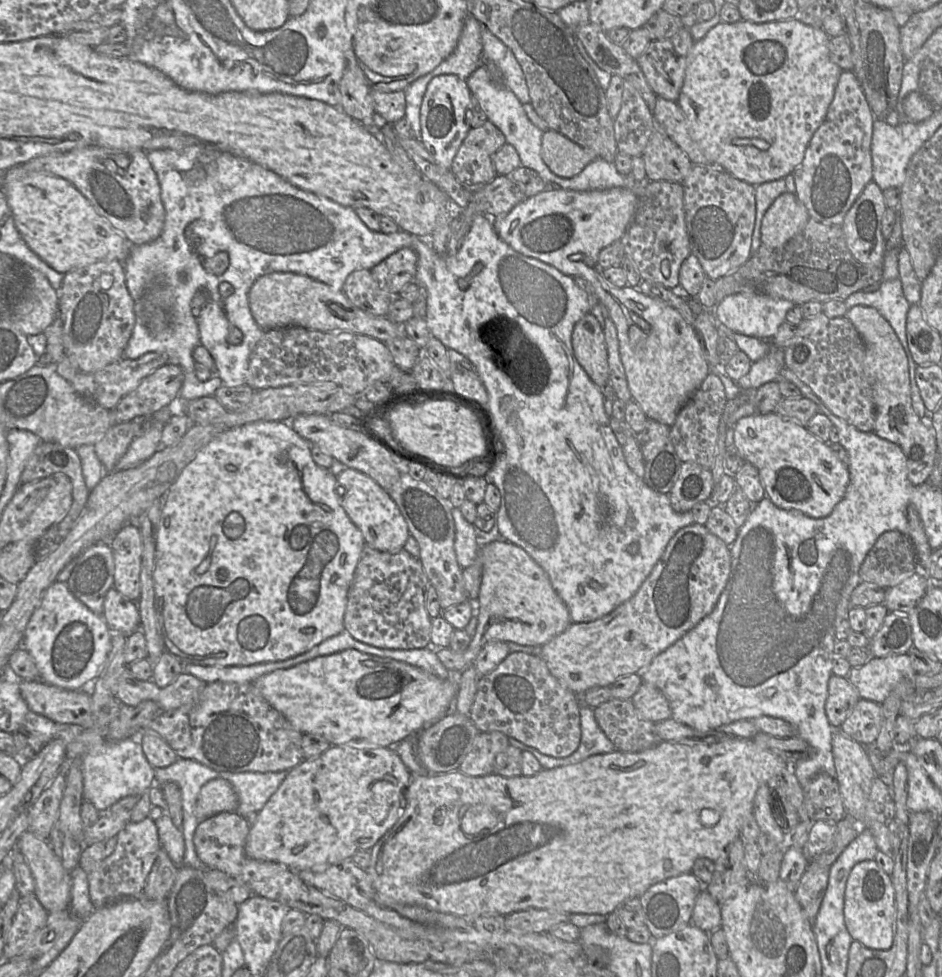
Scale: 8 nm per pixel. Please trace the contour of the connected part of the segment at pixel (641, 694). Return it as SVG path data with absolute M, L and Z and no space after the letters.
M643 682L631 701L643 719L654 723L672 715L669 701L658 688L649 683Z

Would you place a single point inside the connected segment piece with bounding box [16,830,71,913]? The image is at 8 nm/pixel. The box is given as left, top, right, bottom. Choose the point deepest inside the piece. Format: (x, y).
(52, 889)

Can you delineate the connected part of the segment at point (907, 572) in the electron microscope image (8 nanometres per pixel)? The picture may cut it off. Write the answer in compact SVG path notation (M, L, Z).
M884 532L866 555L859 575L861 583L890 588L903 582L919 569L916 549L906 534Z

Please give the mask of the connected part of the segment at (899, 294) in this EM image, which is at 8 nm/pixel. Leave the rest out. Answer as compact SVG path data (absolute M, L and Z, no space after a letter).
M899 278L881 281L880 284L877 291L870 293L858 291L851 294L844 303L848 309L857 305L876 309L890 324L904 351L907 352L906 318L911 305L904 297Z

